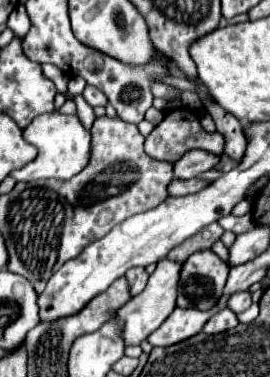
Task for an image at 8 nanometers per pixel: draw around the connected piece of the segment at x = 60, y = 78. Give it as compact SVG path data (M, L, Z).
M43 65L43 73L55 83L57 91L61 91L67 99L71 97L71 93L67 91L67 81L69 81L69 77L67 77L63 71L59 71L55 65Z

